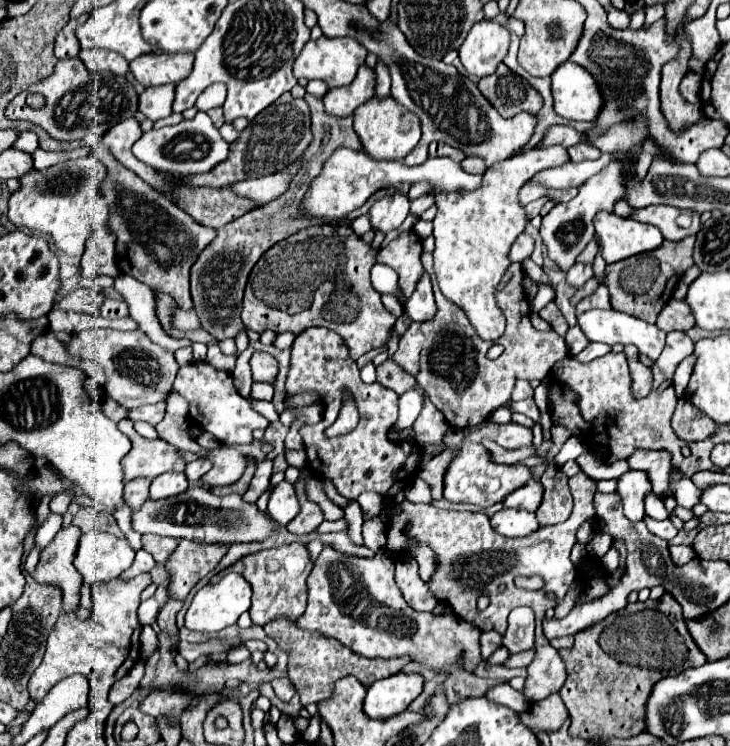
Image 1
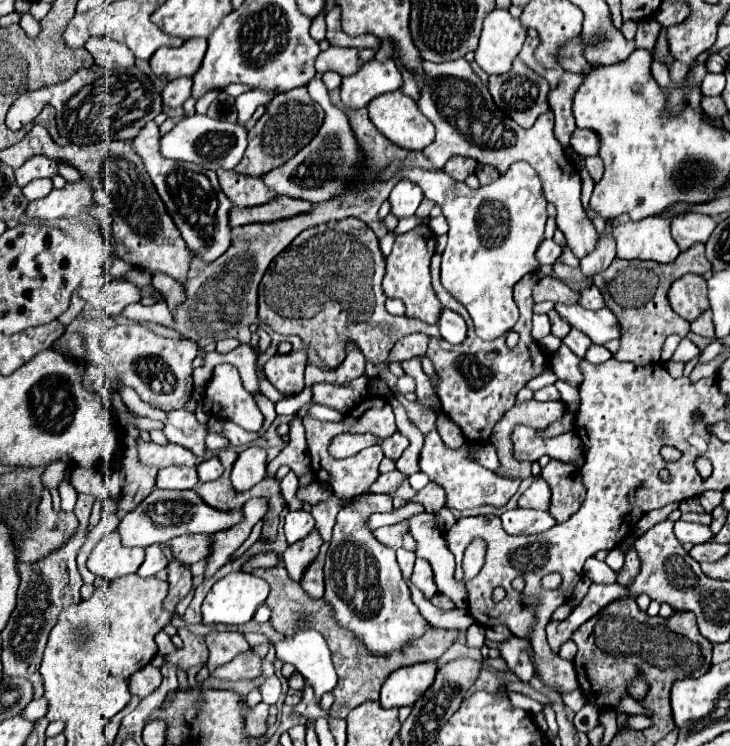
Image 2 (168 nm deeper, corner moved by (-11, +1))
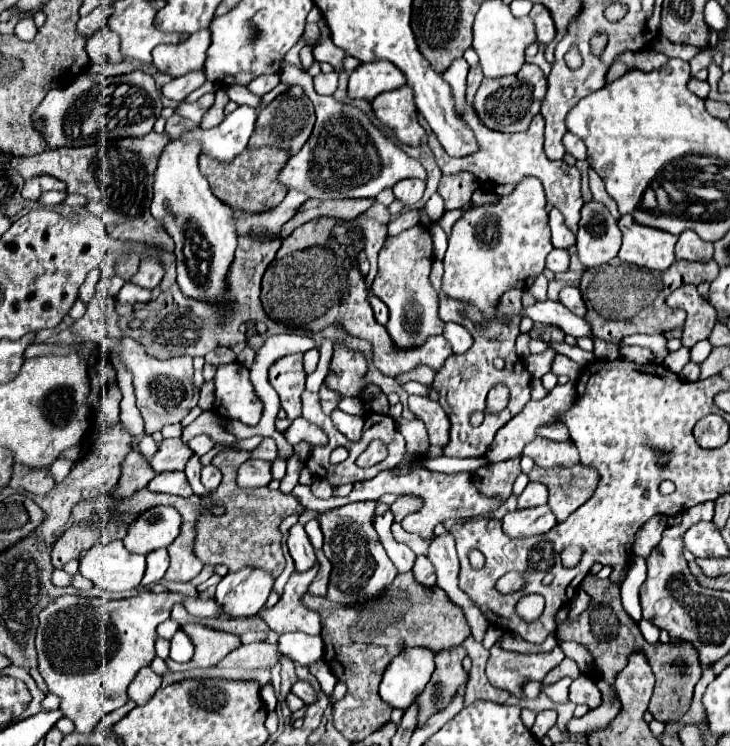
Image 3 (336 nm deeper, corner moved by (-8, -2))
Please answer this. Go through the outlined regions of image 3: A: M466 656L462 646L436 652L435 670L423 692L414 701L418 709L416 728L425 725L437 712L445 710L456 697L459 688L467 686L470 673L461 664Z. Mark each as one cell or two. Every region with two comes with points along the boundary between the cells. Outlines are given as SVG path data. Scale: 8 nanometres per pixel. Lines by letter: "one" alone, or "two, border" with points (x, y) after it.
A: one

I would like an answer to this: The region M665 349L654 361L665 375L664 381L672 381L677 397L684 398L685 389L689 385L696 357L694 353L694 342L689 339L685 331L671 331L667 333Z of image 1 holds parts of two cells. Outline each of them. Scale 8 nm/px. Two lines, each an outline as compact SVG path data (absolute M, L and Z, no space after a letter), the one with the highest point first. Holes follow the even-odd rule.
M671 331L666 337L665 349L654 362L665 375L664 381L673 381L677 365L694 353L694 342L685 331Z
M692 354L683 359L683 361L677 365L677 369L675 369L672 387L674 387L679 399L685 397L685 389L687 389L687 385L689 385L689 379L691 379L691 373L693 373L693 367L695 367L696 362L696 357Z

